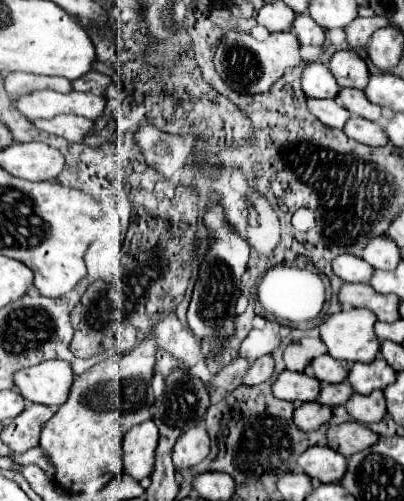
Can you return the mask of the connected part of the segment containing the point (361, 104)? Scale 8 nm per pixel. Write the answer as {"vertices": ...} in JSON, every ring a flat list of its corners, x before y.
{"vertices":[[341,88,339,94,337,94,337,102,347,108,351,114,357,114,361,118,367,118,367,120,379,120,381,118,381,106,375,106,371,104,363,90,357,90,357,88]]}

